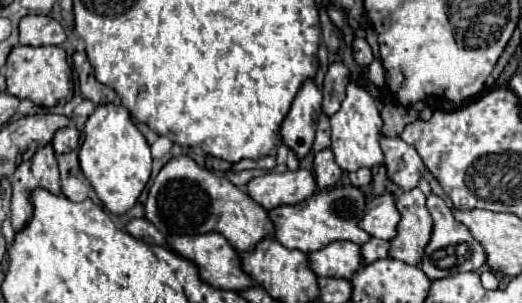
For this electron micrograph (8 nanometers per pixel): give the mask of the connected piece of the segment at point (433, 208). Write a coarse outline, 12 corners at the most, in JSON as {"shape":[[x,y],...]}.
{"shape":[[427,196],[433,234],[419,268],[429,280],[479,270],[483,248],[451,216]]}

